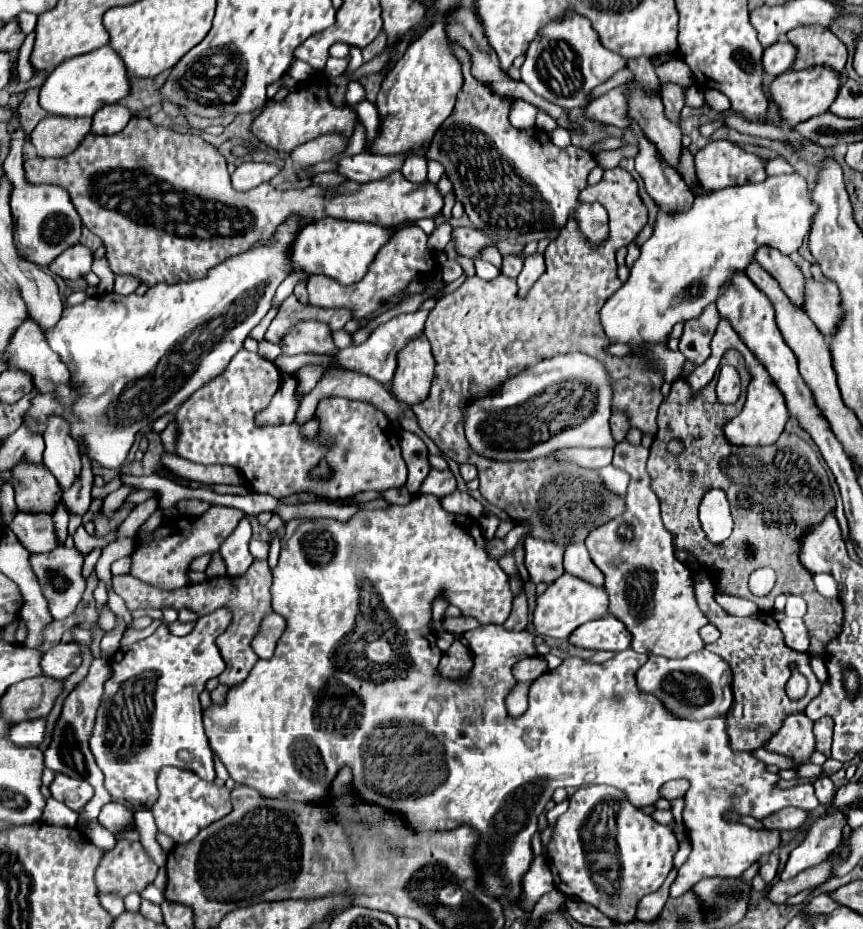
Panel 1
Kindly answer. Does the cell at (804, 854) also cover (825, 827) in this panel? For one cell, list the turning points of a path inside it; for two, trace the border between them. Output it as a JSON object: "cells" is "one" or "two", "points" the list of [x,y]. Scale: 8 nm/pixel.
{"cells":"one","points":[[815,839]]}

